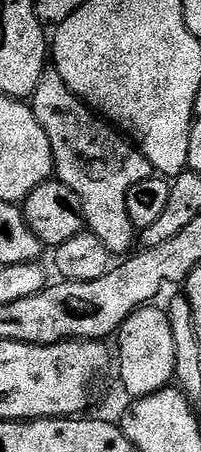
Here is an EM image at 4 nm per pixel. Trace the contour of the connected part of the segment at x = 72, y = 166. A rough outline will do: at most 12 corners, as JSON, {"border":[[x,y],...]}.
{"border":[[56,69],[31,106],[87,230],[128,256],[147,157]]}

